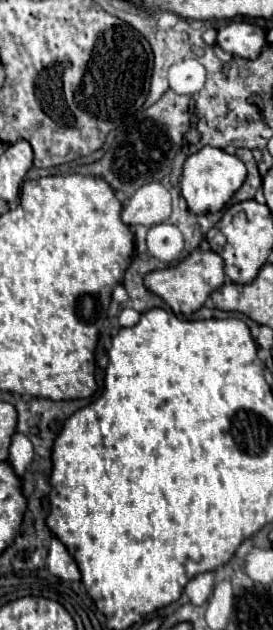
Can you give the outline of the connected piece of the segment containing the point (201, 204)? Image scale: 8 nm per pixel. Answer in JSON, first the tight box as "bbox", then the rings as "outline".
{"bbox":[181,145,247,215],"outline":[[[207,145],[185,161],[183,177],[181,177],[181,193],[183,193],[189,209],[195,215],[217,213],[229,203],[229,199],[235,195],[235,191],[243,185],[245,177],[247,177],[247,169],[235,155],[229,155],[223,149]]]}

